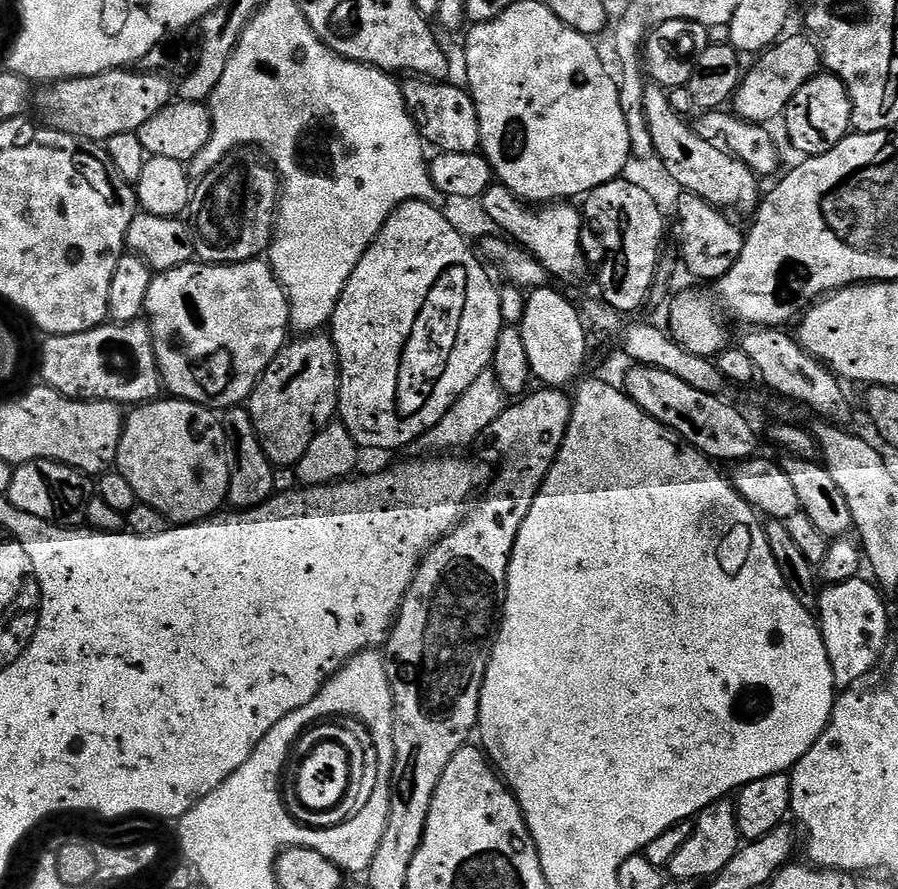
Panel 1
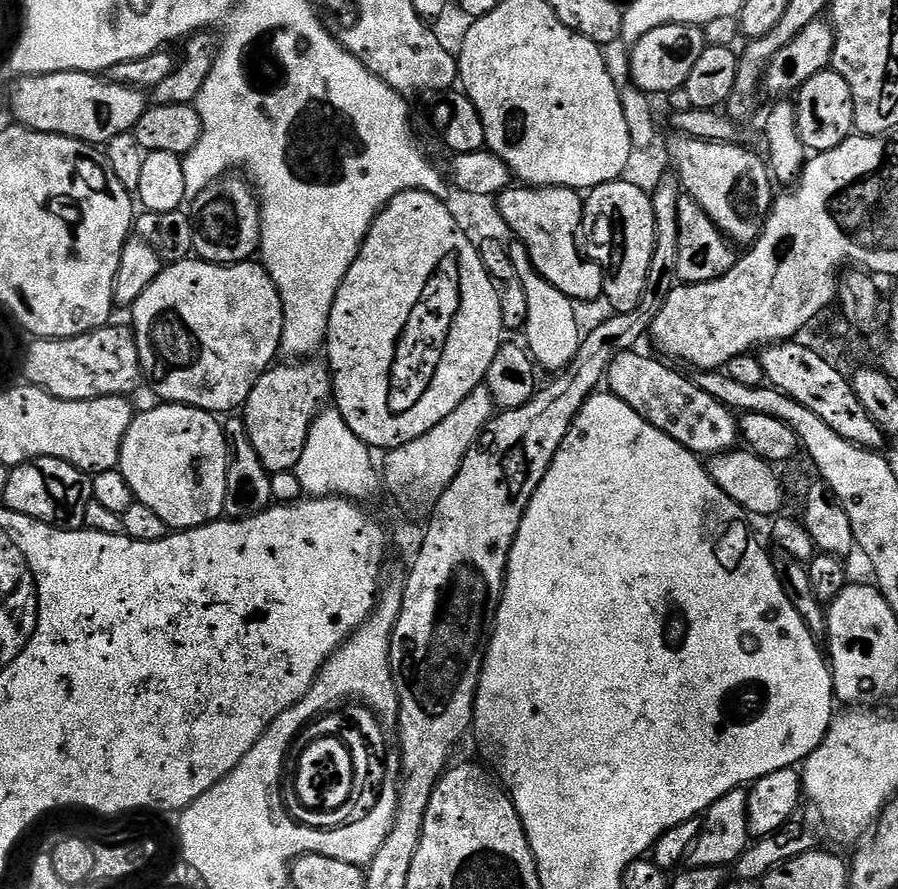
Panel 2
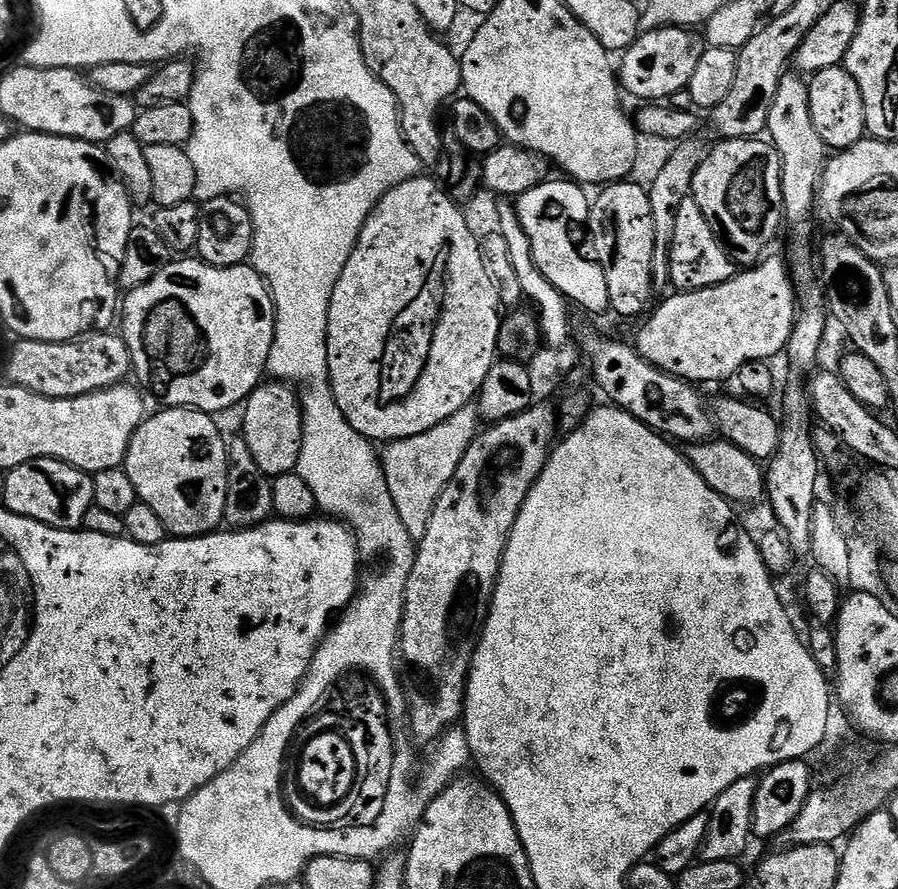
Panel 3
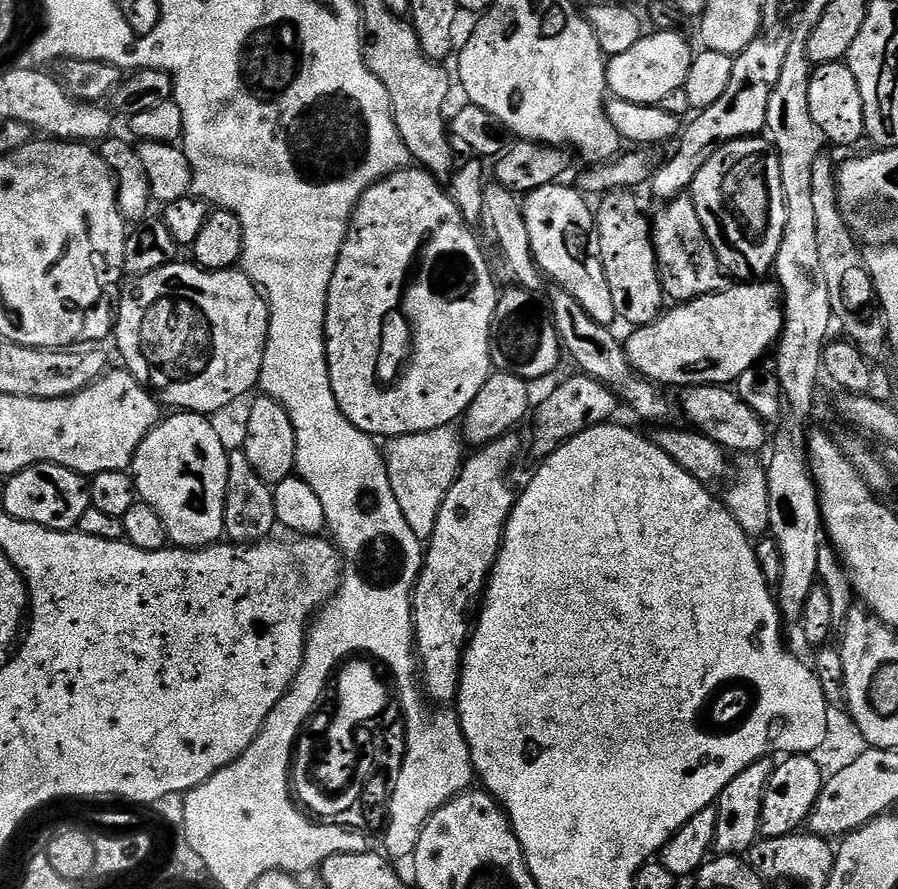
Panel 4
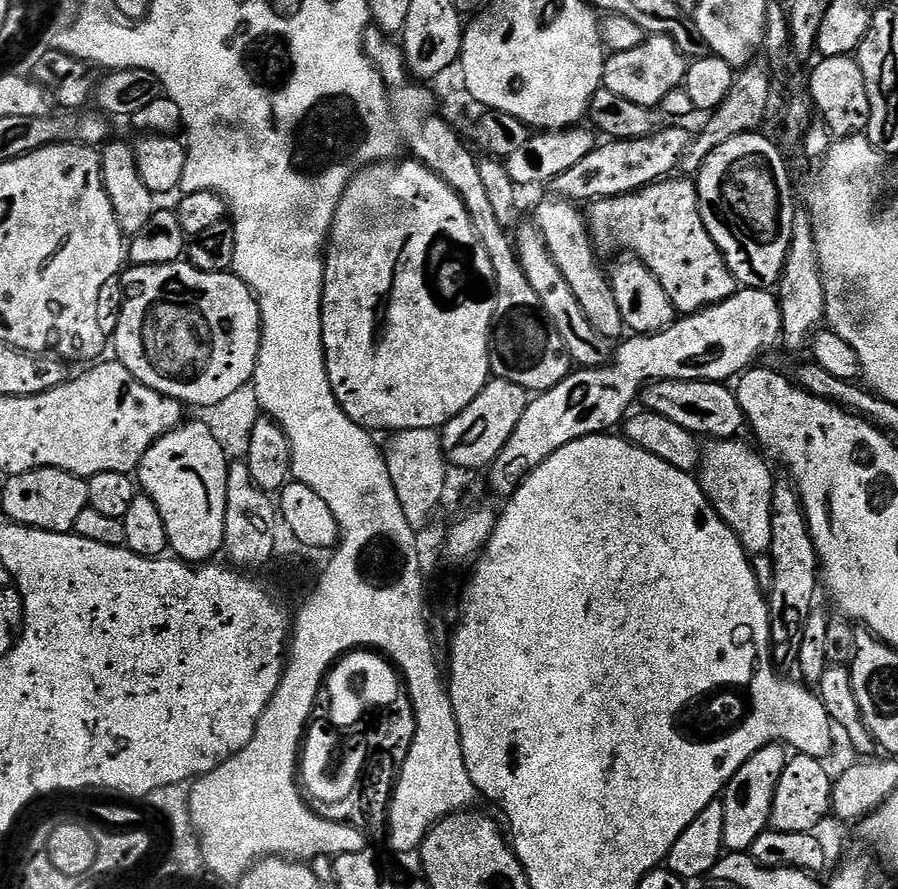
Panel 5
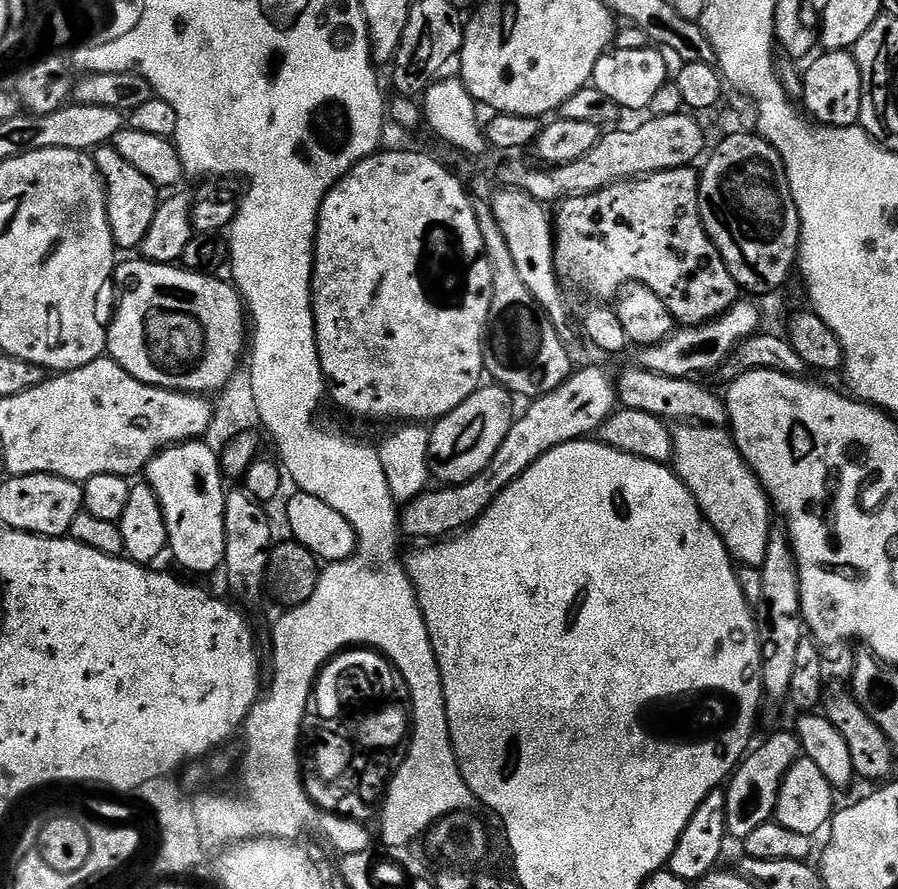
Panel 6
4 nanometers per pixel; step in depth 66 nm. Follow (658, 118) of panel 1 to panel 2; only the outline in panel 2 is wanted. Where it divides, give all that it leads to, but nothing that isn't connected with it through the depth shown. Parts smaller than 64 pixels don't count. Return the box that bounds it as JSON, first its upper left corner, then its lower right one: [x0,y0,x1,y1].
[667,134,774,246]

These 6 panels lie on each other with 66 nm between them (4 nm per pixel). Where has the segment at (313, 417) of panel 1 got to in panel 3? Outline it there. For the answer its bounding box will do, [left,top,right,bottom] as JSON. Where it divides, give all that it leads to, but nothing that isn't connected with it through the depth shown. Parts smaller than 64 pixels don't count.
[243,382,304,478]

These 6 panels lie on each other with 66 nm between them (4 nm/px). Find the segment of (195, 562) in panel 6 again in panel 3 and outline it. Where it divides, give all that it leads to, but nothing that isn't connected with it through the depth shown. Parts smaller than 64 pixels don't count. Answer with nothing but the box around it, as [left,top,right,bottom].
[123,407,228,538]

